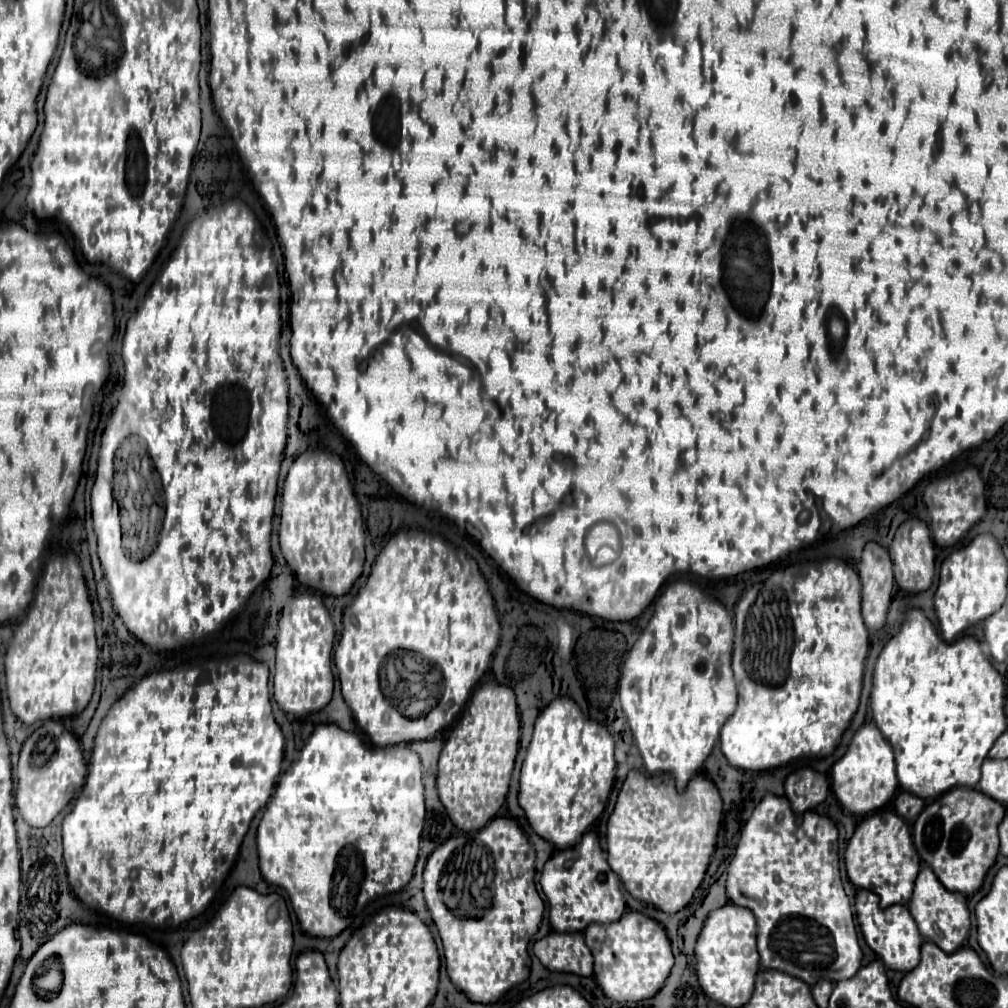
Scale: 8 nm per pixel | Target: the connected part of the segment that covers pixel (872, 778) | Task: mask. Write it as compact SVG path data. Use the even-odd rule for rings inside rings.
M868 721L864 723L852 737L846 753L832 765L832 789L840 803L856 813L856 815L870 815L882 809L896 793L898 779L894 769L894 751L890 743L878 733L878 727Z

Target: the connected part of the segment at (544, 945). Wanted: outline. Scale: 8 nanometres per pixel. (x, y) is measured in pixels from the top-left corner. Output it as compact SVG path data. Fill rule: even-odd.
M550 931L546 937L534 943L536 957L550 971L570 971L576 975L592 975L590 949L580 931L558 933Z

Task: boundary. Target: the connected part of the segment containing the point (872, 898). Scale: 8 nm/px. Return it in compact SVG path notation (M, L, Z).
M860 889L856 897L856 915L866 943L884 961L886 967L896 971L912 971L918 965L922 935L918 933L918 927L914 925L914 919L910 917L906 905L890 905L882 909L876 893L870 893L868 889Z

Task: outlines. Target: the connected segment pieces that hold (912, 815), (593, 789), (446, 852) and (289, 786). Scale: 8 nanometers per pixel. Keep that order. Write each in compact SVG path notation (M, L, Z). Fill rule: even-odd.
M902 789L894 797L894 811L908 823L912 825L918 813L924 809L924 801L920 797L914 797L912 793L902 793Z
M556 697L538 715L532 741L520 771L520 805L532 829L558 849L572 847L601 816L614 781L614 741L607 727L585 716L570 697Z
M494 817L484 829L480 831L474 831L474 833L460 833L460 835L454 835L450 839L446 839L442 845L438 845L434 849L434 853L428 857L428 863L426 863L426 869L424 869L424 899L426 899L426 907L438 927L438 933L440 933L440 939L444 943L444 957L446 957L446 969L448 969L448 975L452 979L452 983L466 993L466 997L470 1001L476 1001L476 1003L494 1003L498 1001L510 987L522 983L528 973L530 973L530 955L528 955L528 943L530 939L534 937L534 933L538 931L538 925L542 921L542 915L544 915L544 901L542 897L538 895L536 891L536 885L534 885L534 859L536 859L536 851L532 847L532 843L528 841L528 837L524 835L522 827L518 825L516 819L512 817Z
M336 723L318 725L300 757L282 773L258 825L260 871L270 885L288 891L306 933L334 937L352 923L368 901L400 891L410 881L420 851L424 815L422 763L410 745L368 747L356 733L344 731Z

